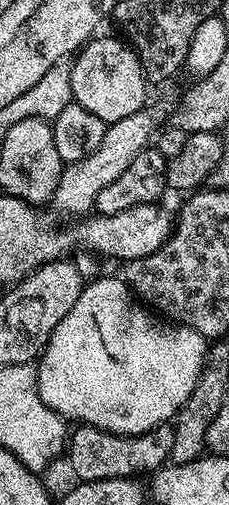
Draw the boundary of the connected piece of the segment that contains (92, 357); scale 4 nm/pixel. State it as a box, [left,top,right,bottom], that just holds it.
[36,276,207,436]

